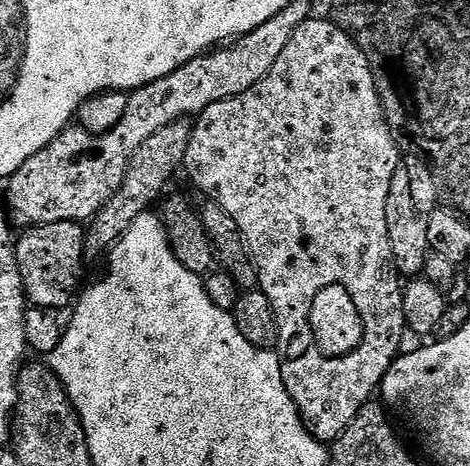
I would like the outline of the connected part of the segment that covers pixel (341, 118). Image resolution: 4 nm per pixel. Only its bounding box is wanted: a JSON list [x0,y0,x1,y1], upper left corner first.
[184,16,408,444]

